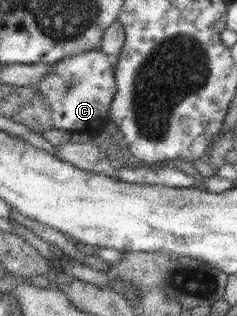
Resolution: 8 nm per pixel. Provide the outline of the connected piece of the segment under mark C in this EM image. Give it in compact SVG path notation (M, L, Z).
M88 50L55 63L51 72L32 88L41 93L52 110L54 128L94 136L109 120L110 106L117 90L114 72L114 63L104 52Z

